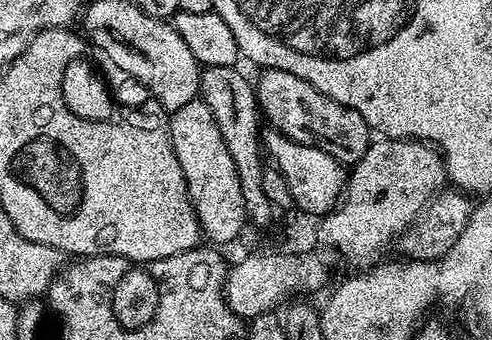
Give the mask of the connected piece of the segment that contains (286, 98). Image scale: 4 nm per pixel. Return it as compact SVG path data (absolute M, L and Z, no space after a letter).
M262 69L258 74L261 75L255 78L257 103L261 108L264 121L272 129L285 134L293 142L325 150L342 164L358 162L363 156L363 152L367 152L371 141L371 131L369 125L363 120L363 116L359 116L359 112L323 96L323 92L319 92L319 88L307 84L307 80L303 80L299 76L291 76L291 72Z

